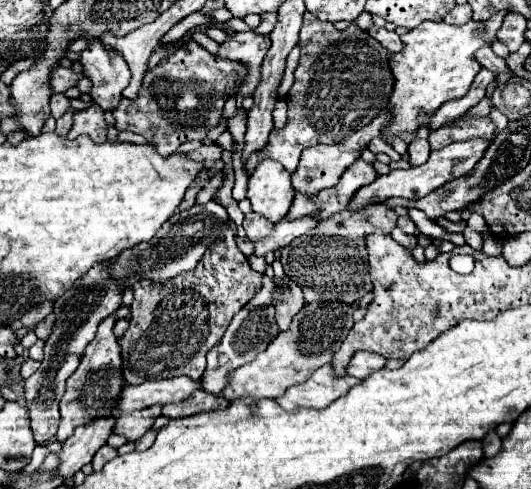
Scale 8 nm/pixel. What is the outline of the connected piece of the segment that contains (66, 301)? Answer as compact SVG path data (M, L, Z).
M114 260L94 264L74 286L70 286L70 290L66 290L56 300L56 306L54 306L56 326L54 326L50 338L46 340L46 348L44 348L46 358L40 362L40 368L24 382L26 406L28 406L28 414L30 414L30 428L32 428L36 444L48 444L48 442L56 440L56 430L58 430L58 422L60 422L58 404L64 396L66 380L76 370L84 348L88 346L88 342L92 342L92 338L96 334L98 324L108 314L116 312L122 304L122 292L120 292L122 284L120 284L120 280L108 276L108 272L110 272L108 266L112 266L112 264L114 264Z

